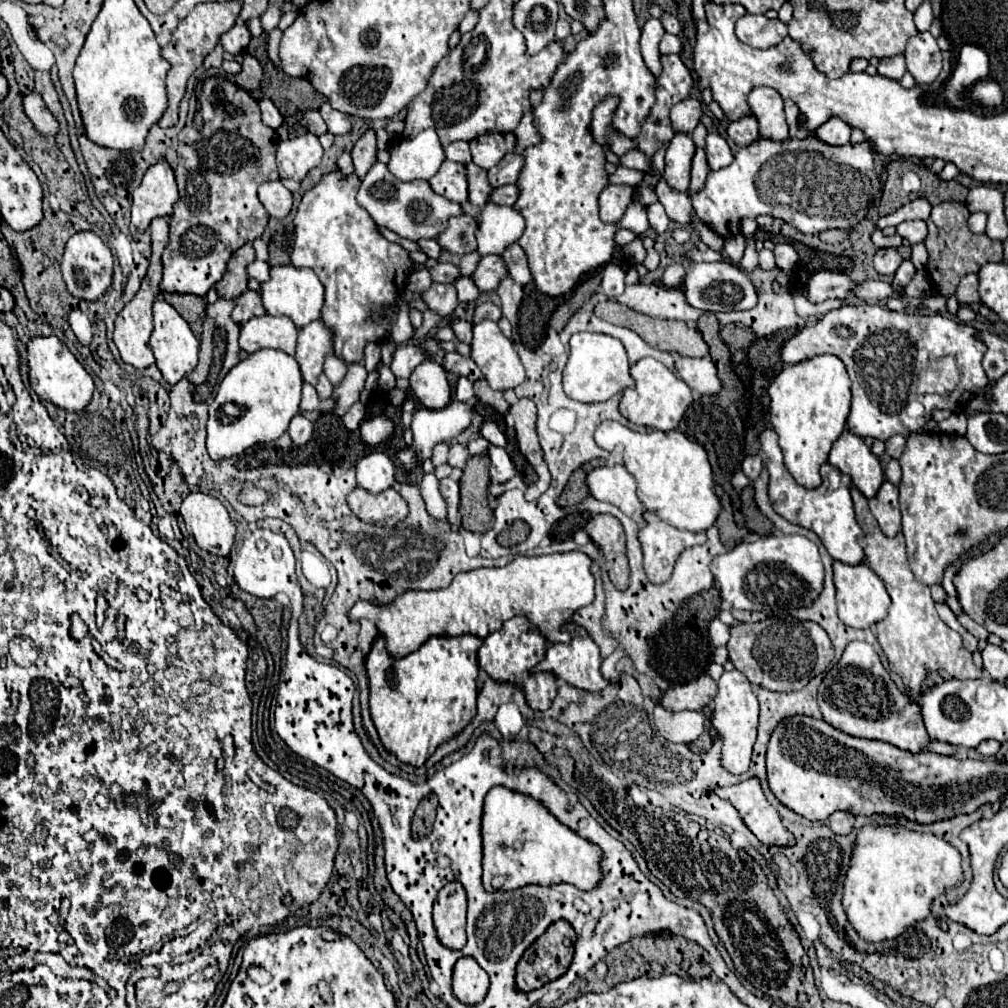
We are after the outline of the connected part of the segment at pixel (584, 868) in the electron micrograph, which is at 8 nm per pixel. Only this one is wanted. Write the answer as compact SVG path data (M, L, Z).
M493 787L485 795L481 837L485 891L513 891L529 883L571 883L579 889L589 889L601 881L601 851L597 851L593 843L581 839L577 833L561 825L541 803L517 791Z

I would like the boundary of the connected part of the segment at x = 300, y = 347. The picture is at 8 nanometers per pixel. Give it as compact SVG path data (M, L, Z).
M313 321L307 327L299 329L295 359L301 367L305 383L317 383L327 353L331 353L331 331L321 321Z

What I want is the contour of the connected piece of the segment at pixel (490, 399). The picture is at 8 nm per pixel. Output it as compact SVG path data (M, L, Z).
M485 379L475 381L475 383L473 383L473 387L475 387L475 395L477 395L477 399L479 399L479 401L483 401L483 403L491 405L491 407L493 407L493 409L497 409L501 415L505 415L505 413L507 413L509 405L507 405L507 401L503 399L503 393L501 393L501 391L491 389L491 387L489 387L489 383L485 383Z

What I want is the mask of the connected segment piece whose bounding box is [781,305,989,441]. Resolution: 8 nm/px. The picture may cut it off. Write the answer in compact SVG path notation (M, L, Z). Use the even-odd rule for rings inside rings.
M859 305L859 307L841 307L835 311L829 311L825 315L821 315L817 319L817 323L803 327L797 335L793 335L783 347L781 347L781 361L783 363L799 363L807 357L813 355L821 355L821 353L831 353L837 355L845 367L849 369L849 377L851 377L851 393L853 393L853 401L851 401L851 413L847 419L847 427L851 429L851 433L859 435L859 437L873 437L879 441L887 441L891 435L905 435L905 433L913 433L913 431L921 431L925 427L927 421L931 421L933 417L933 409L949 409L955 411L959 407L961 401L961 409L969 403L969 399L973 395L977 395L979 391L983 391L989 383L983 367L981 367L981 357L985 353L985 343L977 337L977 329L973 325L965 325L965 323L957 323L953 319L947 319L941 313L935 315L921 315L921 313L897 313L897 311L889 311L885 307L879 305ZM923 351L933 353L935 357L941 355L953 355L957 359L959 365L959 373L961 373L961 381L955 387L955 391L951 391L951 395L941 397L941 399L925 399L923 395L915 393L915 373L917 367L921 369L921 361L923 361ZM895 381L901 381L903 391L897 393L895 391ZM913 403L921 403L923 405L923 413L921 415L911 415L911 405Z

